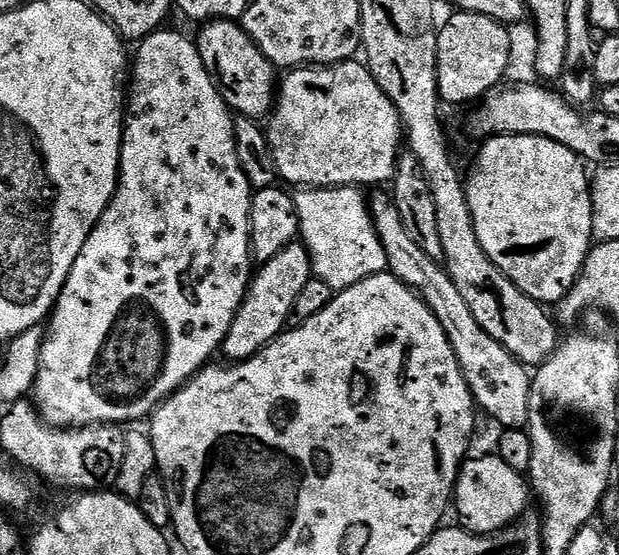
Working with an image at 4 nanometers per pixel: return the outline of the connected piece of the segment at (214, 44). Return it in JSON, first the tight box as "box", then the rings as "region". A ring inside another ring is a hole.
{"box":[195,20,279,118],"region":[[[211,20],[195,43],[203,58],[203,66],[211,74],[219,94],[230,109],[241,118],[265,118],[272,113],[279,91],[279,72],[273,63],[255,46],[255,42],[245,33],[240,23],[231,20]]]}

